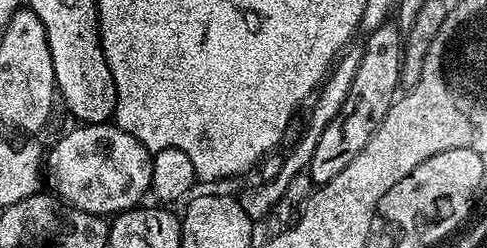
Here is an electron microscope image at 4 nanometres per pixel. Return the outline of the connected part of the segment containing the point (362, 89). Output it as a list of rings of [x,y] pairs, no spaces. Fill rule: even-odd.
[[[387,22],[376,31],[365,37],[362,44],[360,66],[356,70],[356,78],[352,78],[352,90],[348,90],[348,98],[344,98],[344,106],[340,106],[340,114],[328,122],[324,134],[320,134],[320,142],[316,146],[316,154],[312,154],[312,162],[308,176],[321,186],[332,182],[364,146],[368,146],[368,138],[376,134],[380,122],[384,122],[384,114],[394,105],[400,92],[398,79],[402,65],[403,33],[397,23]]]

